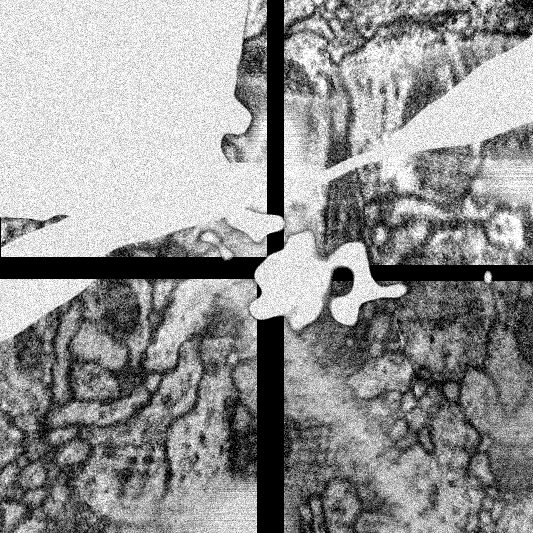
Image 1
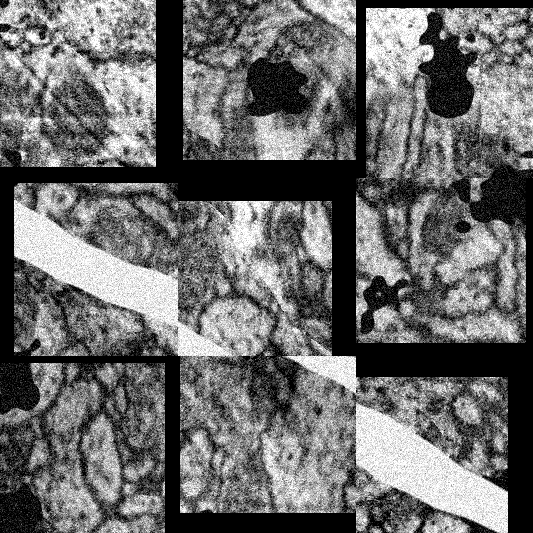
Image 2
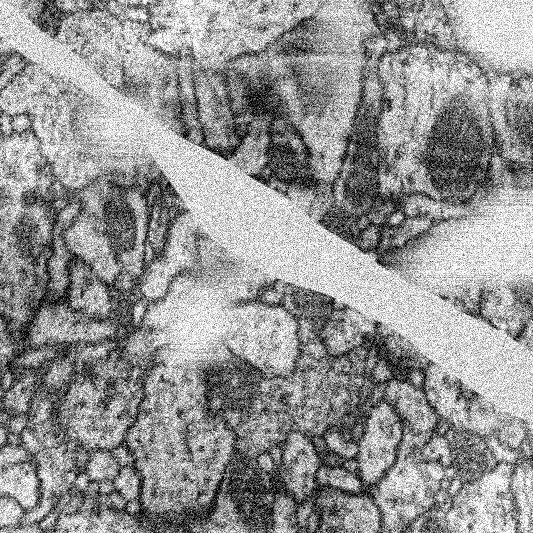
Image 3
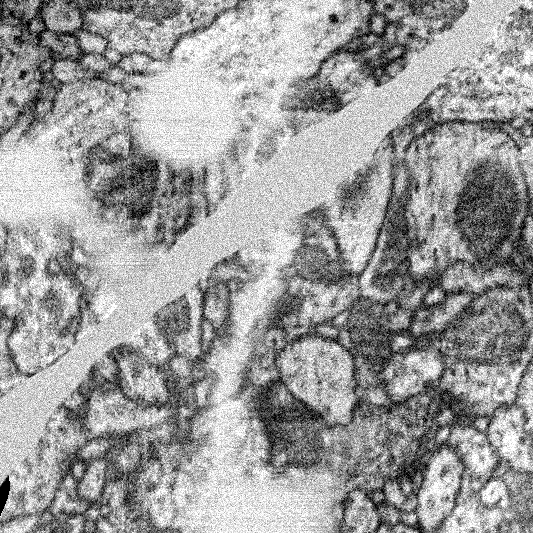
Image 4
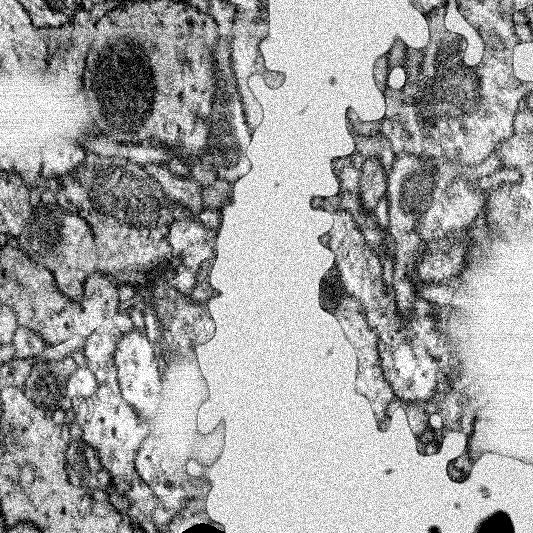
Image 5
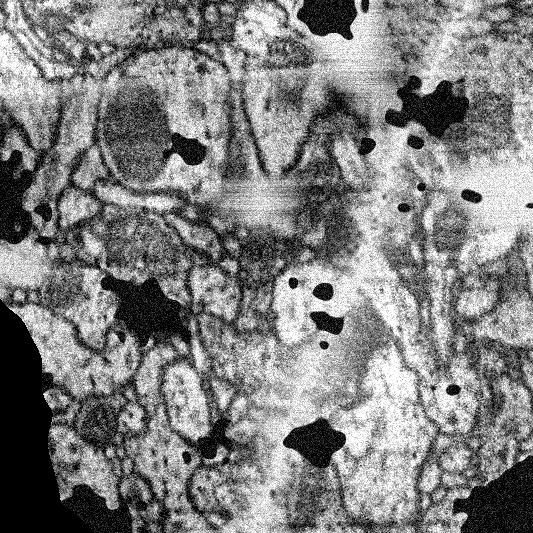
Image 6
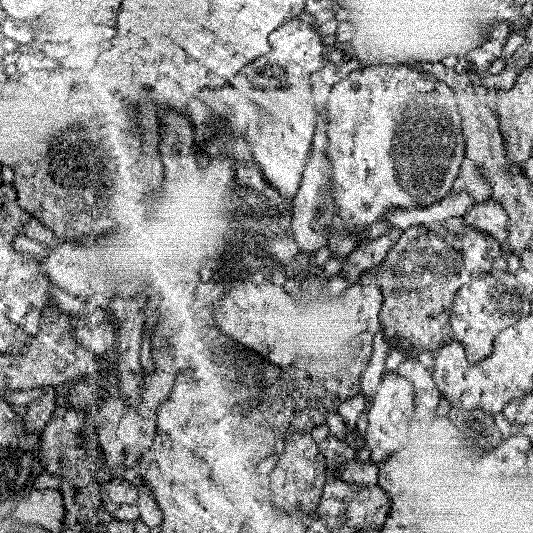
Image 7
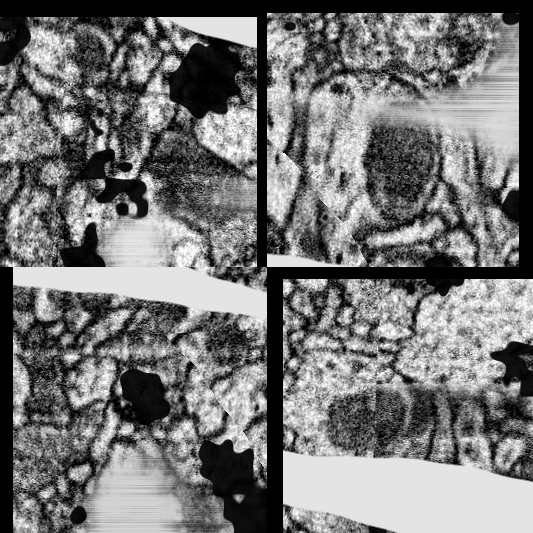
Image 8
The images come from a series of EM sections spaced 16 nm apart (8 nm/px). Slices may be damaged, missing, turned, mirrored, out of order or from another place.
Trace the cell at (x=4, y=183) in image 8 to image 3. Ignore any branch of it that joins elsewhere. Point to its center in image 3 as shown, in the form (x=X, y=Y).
(x=18, y=400)

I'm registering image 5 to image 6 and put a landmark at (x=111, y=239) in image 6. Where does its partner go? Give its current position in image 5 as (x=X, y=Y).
(x=92, y=188)

